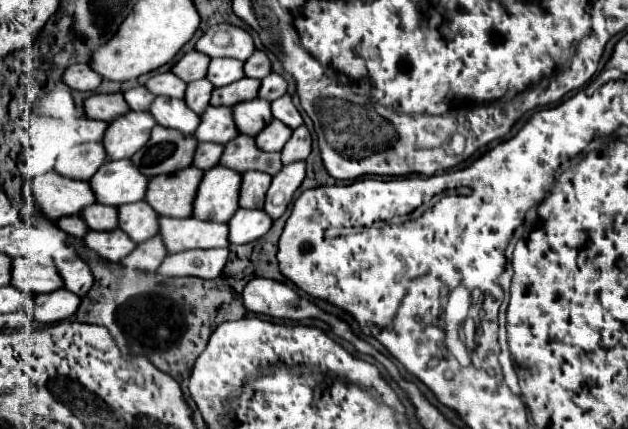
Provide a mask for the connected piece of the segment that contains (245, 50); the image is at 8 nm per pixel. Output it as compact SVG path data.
M229 24L211 26L195 44L197 52L207 54L209 58L235 58L245 62L253 52L253 38L249 32Z

